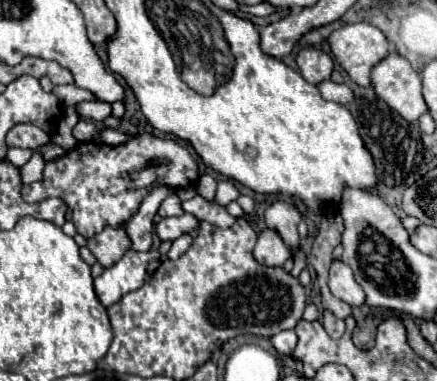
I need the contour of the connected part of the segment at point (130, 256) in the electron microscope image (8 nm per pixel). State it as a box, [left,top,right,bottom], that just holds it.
[94,250,158,308]

